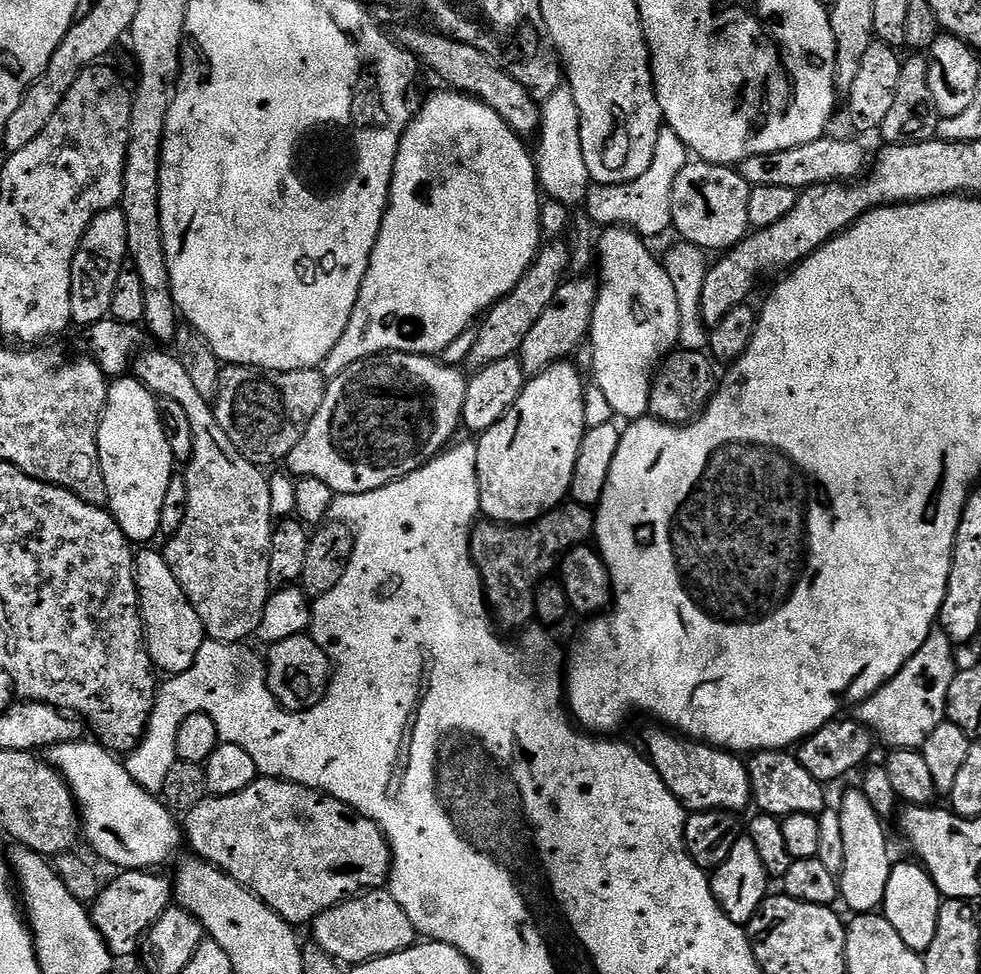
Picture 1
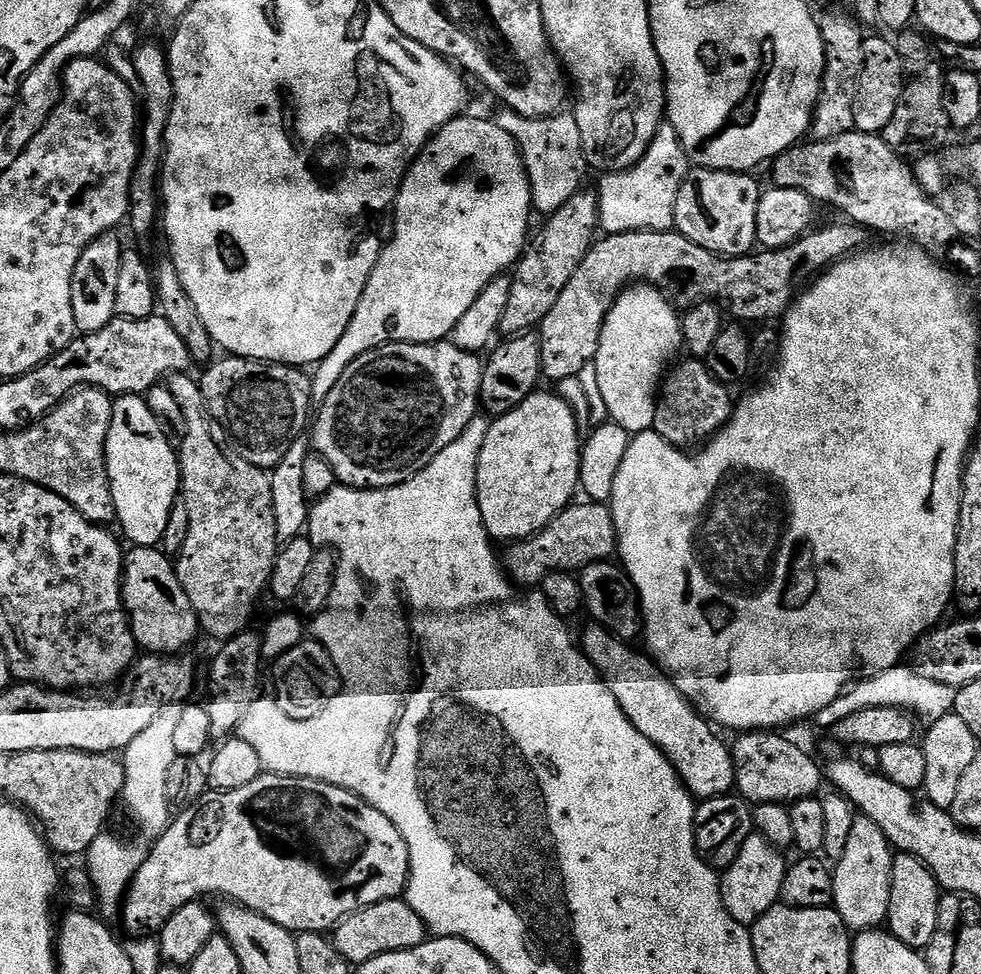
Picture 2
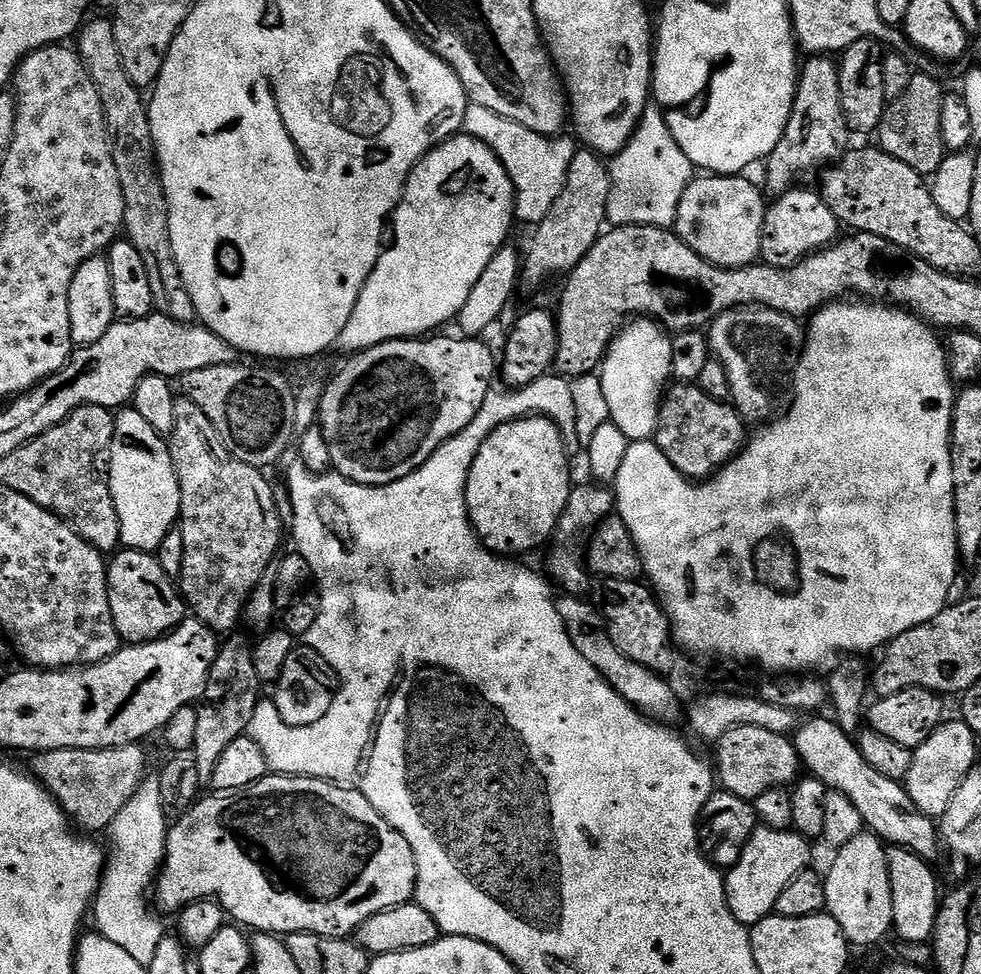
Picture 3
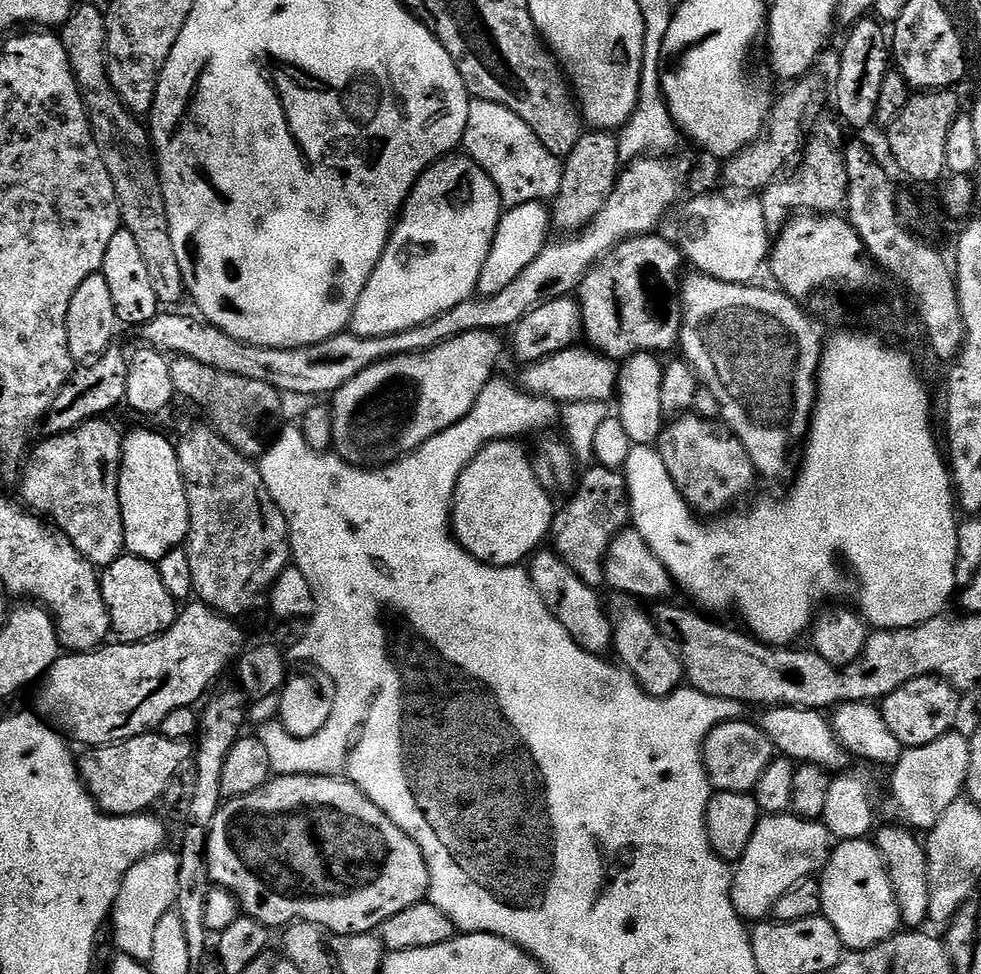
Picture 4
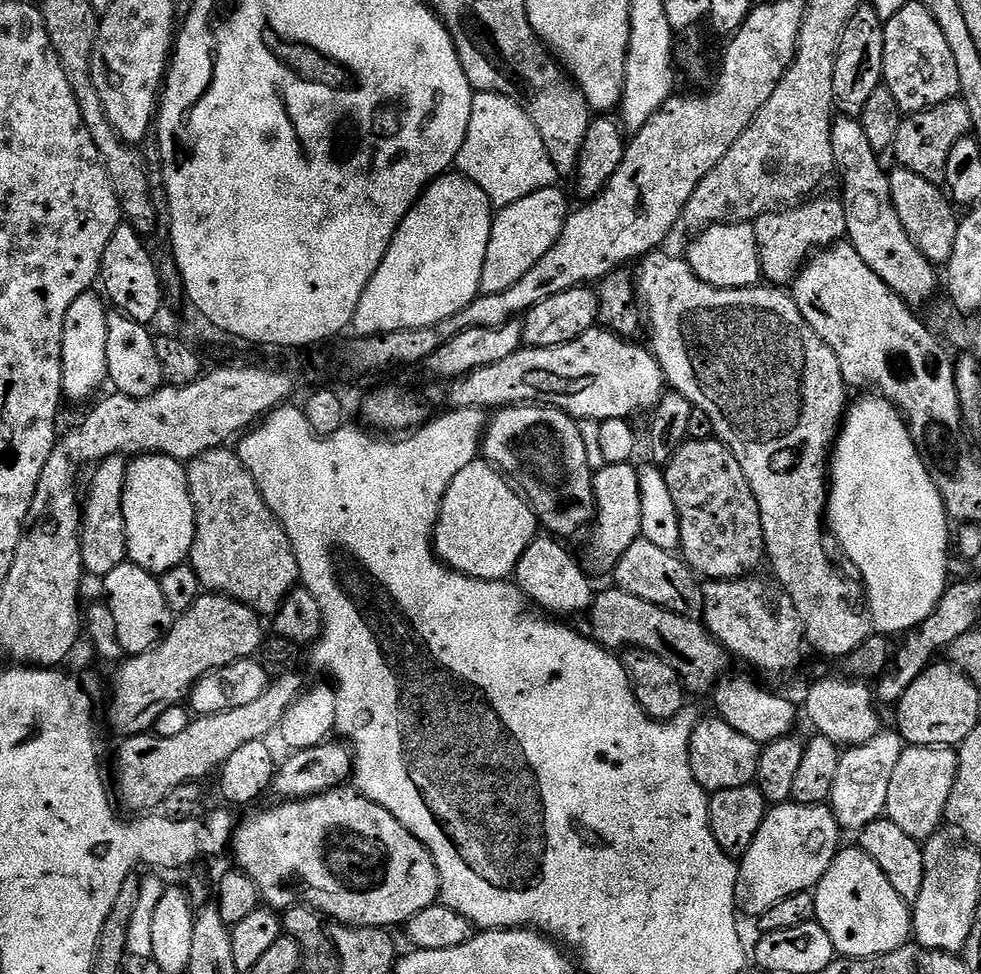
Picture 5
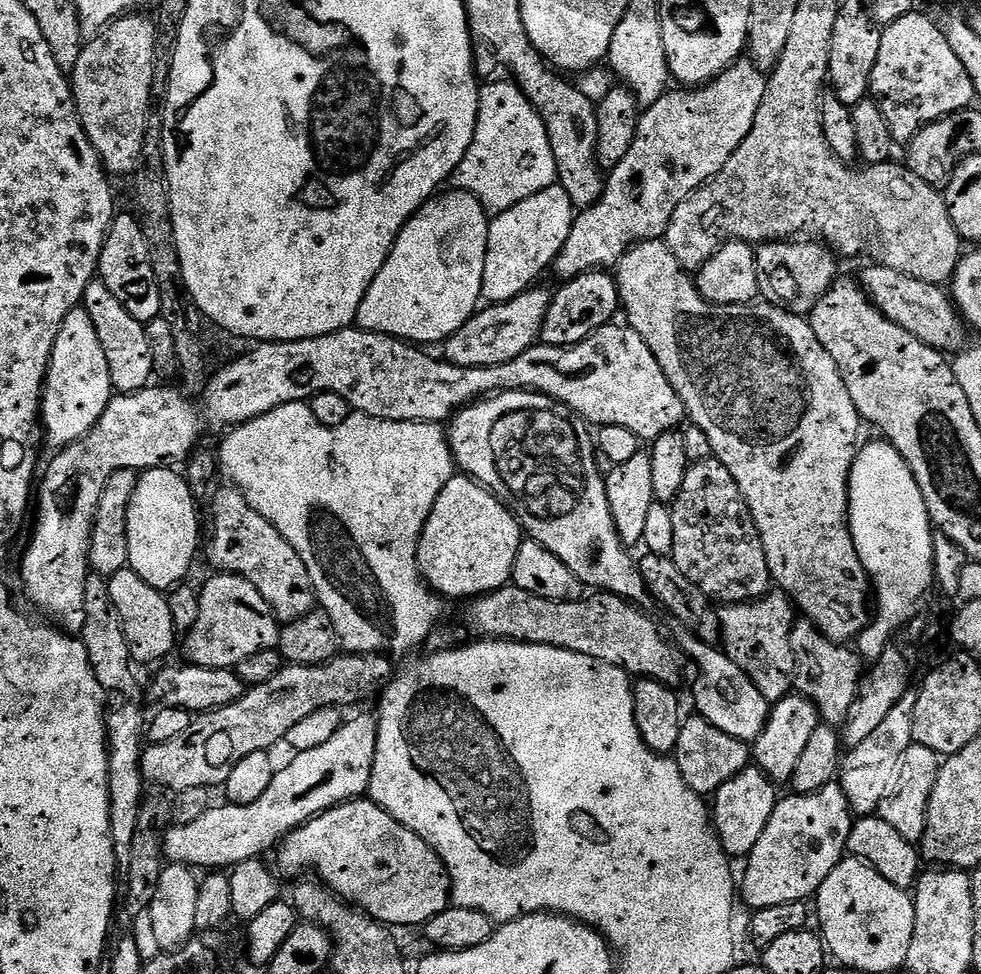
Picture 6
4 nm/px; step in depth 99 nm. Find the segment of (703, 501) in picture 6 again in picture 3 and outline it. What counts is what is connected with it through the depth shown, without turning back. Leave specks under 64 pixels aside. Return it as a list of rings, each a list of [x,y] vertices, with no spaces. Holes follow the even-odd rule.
[[[676,382],[660,402],[654,443],[670,458],[681,474],[693,482],[716,475],[742,451],[746,443],[746,421],[731,403],[710,398],[696,382]]]

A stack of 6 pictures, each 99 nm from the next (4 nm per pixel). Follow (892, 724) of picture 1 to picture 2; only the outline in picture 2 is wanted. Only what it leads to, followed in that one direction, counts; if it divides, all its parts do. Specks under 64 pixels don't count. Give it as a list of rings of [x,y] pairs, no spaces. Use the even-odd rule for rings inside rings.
[[[897,666],[882,674],[874,674],[864,680],[856,680],[841,696],[834,698],[834,702],[830,702],[830,706],[818,710],[814,724],[828,730],[842,718],[850,718],[850,714],[858,714],[862,710],[874,710],[875,708],[903,708],[904,711],[912,713],[913,717],[919,718],[921,721],[924,719],[924,722],[953,715],[957,689],[942,686],[938,682],[934,682],[934,678],[926,678],[921,672],[916,671],[915,667],[904,667]]]

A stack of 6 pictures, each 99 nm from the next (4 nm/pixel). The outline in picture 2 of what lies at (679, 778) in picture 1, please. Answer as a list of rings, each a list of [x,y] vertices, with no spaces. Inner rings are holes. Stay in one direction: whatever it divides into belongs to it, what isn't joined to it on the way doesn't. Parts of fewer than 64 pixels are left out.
[[[588,622],[584,633],[578,636],[578,647],[614,694],[622,714],[634,722],[634,730],[650,738],[650,742],[666,754],[693,798],[697,801],[709,800],[727,796],[735,789],[731,747],[716,737],[717,729],[677,692],[672,681],[647,655],[639,656],[632,646],[595,622]]]

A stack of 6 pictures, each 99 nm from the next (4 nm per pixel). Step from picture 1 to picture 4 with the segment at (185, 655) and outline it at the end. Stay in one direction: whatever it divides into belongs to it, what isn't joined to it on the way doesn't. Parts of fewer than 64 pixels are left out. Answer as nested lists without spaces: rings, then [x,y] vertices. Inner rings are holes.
[[[131,554],[119,556],[109,568],[103,569],[100,576],[102,598],[106,602],[108,617],[112,623],[111,635],[122,644],[141,644],[144,640],[153,640],[156,636],[163,636],[164,631],[170,628],[178,615],[178,602],[170,598],[162,583],[162,574],[153,561],[143,560]]]

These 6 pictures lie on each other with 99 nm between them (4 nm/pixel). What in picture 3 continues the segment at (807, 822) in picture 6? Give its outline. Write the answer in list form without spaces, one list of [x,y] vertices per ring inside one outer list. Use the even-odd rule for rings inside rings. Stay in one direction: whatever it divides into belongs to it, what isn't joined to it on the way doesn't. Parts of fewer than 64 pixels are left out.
[[[758,826],[754,834],[750,834],[750,842],[746,842],[746,850],[742,850],[742,858],[733,868],[727,869],[724,876],[726,902],[730,914],[738,918],[738,922],[751,926],[762,922],[762,918],[773,915],[776,903],[782,890],[790,886],[790,881],[805,868],[809,867],[812,856],[809,841],[794,830],[774,830]]]

